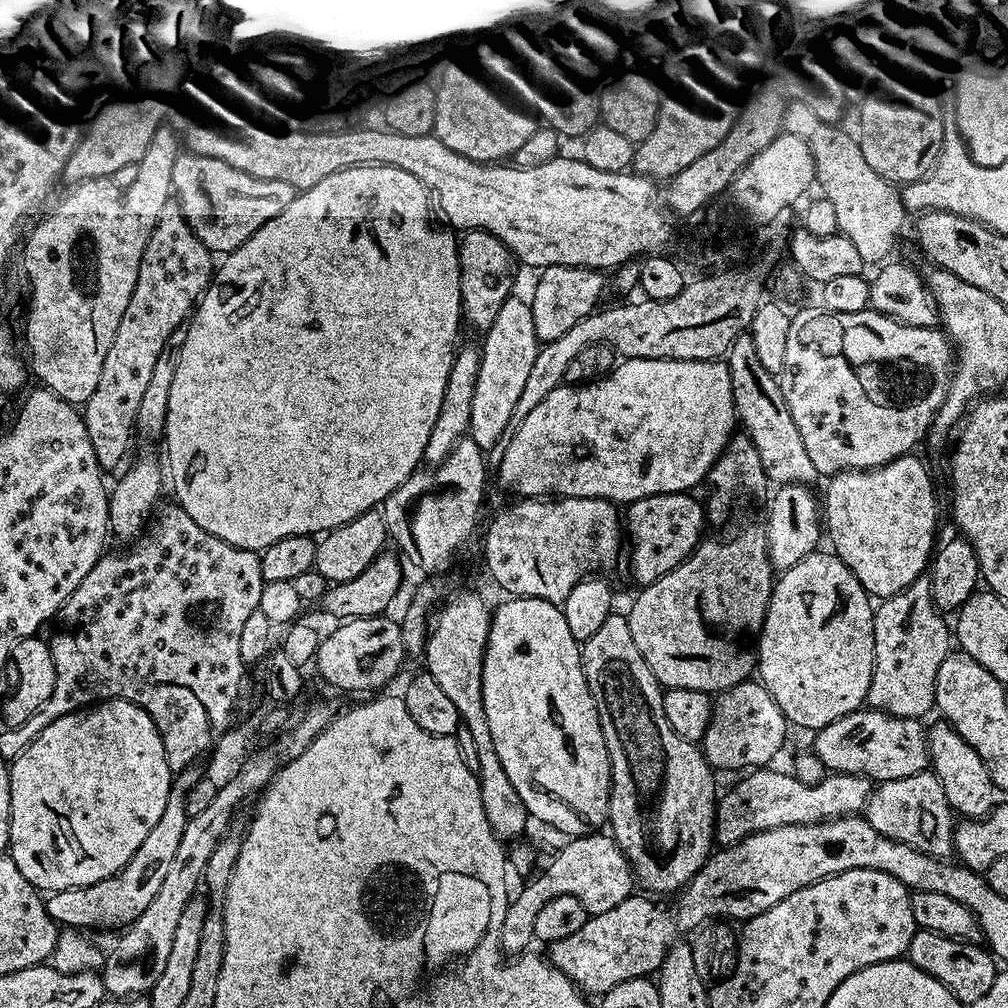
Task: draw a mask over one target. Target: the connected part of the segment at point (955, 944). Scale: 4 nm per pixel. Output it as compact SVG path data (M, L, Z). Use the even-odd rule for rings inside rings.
M917 928L914 938L910 938L910 946L906 953L909 964L918 966L930 978L942 982L946 990L956 995L961 1005L971 1006L994 986L994 978L998 971L998 961L987 947L970 940L959 940L958 938L946 938L946 934L938 934L934 930Z

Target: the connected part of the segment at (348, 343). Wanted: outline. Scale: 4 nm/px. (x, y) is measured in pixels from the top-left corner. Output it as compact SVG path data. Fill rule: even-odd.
M363 164L357 168L338 170L338 174L330 174L330 178L322 178L322 182L318 182L318 186L310 186L297 191L296 196L290 202L290 206L286 206L286 210L282 210L282 214L278 214L274 218L270 218L270 222L258 226L258 230L254 230L254 234L250 238L246 238L246 242L242 242L242 246L238 246L233 252L227 253L221 259L224 260L221 264L219 261L212 283L209 284L204 295L200 297L186 324L188 333L186 334L186 342L182 342L180 347L178 370L174 370L174 382L170 382L170 402L166 410L166 422L164 423L164 435L162 437L164 448L168 451L166 472L170 477L170 488L176 491L175 503L179 504L182 510L186 510L186 514L190 514L190 518L194 518L194 522L198 522L198 526L202 526L202 530L214 534L214 538L222 538L222 542L230 542L230 546L253 550L269 548L274 542L278 542L287 536L315 537L317 533L331 532L339 524L350 522L358 512L373 511L381 503L383 497L390 495L398 486L402 486L404 480L409 480L412 477L414 466L419 465L424 457L423 448L430 438L430 430L434 430L438 408L442 406L442 394L446 390L446 378L450 374L452 358L458 346L458 340L455 340L452 335L459 330L460 320L462 324L462 301L460 298L462 252L458 247L457 237L455 240L451 236L451 234L453 235L451 231L448 231L449 233L435 232L428 225L428 208L430 212L428 193L425 192L422 182L418 182L418 178L414 178L414 174L406 174L406 170L387 168L377 164Z

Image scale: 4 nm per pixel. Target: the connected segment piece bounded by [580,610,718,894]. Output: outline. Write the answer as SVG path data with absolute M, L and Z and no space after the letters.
M613 610L609 612L606 622L598 629L598 634L590 634L588 640L583 641L580 649L580 661L584 663L584 677L590 686L590 694L594 694L594 702L598 706L598 718L602 722L602 738L606 738L606 750L610 754L610 774L612 785L610 786L610 798L608 799L607 827L616 845L622 850L624 857L628 859L628 865L632 868L635 883L640 884L648 894L675 894L684 888L698 874L698 870L707 862L714 851L714 837L716 835L716 806L718 803L718 791L716 792L716 780L714 769L704 758L703 751L697 745L686 742L674 734L670 722L666 722L666 710L664 709L664 692L662 685L657 682L656 676L650 670L646 658L634 646L634 638L630 638L630 622L623 611Z

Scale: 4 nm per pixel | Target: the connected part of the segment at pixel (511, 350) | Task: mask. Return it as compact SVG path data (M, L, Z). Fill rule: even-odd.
M509 298L502 302L502 308L498 310L498 316L492 324L487 325L484 336L484 344L479 345L480 365L478 366L478 378L474 382L474 400L470 402L470 426L468 436L478 445L487 450L494 446L498 440L498 434L506 430L506 422L510 422L510 413L518 403L518 398L526 383L526 377L530 375L530 369L534 366L538 341L534 334L534 322L532 318L532 305L527 299L516 300Z

